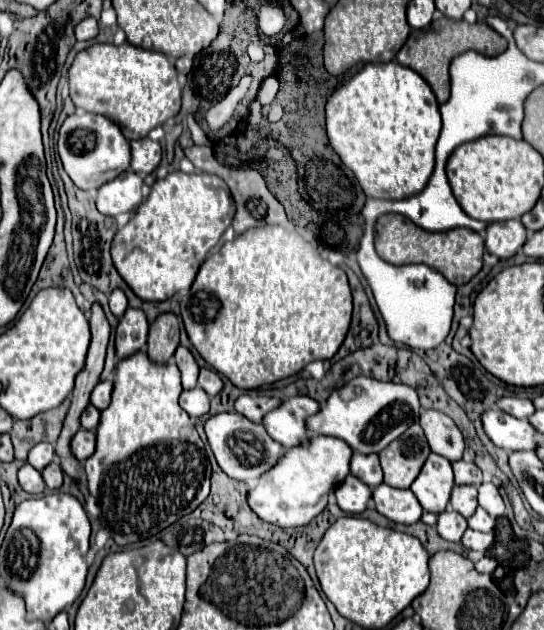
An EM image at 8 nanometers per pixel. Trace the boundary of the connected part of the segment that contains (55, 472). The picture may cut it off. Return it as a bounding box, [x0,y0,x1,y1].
[42,462,62,490]

